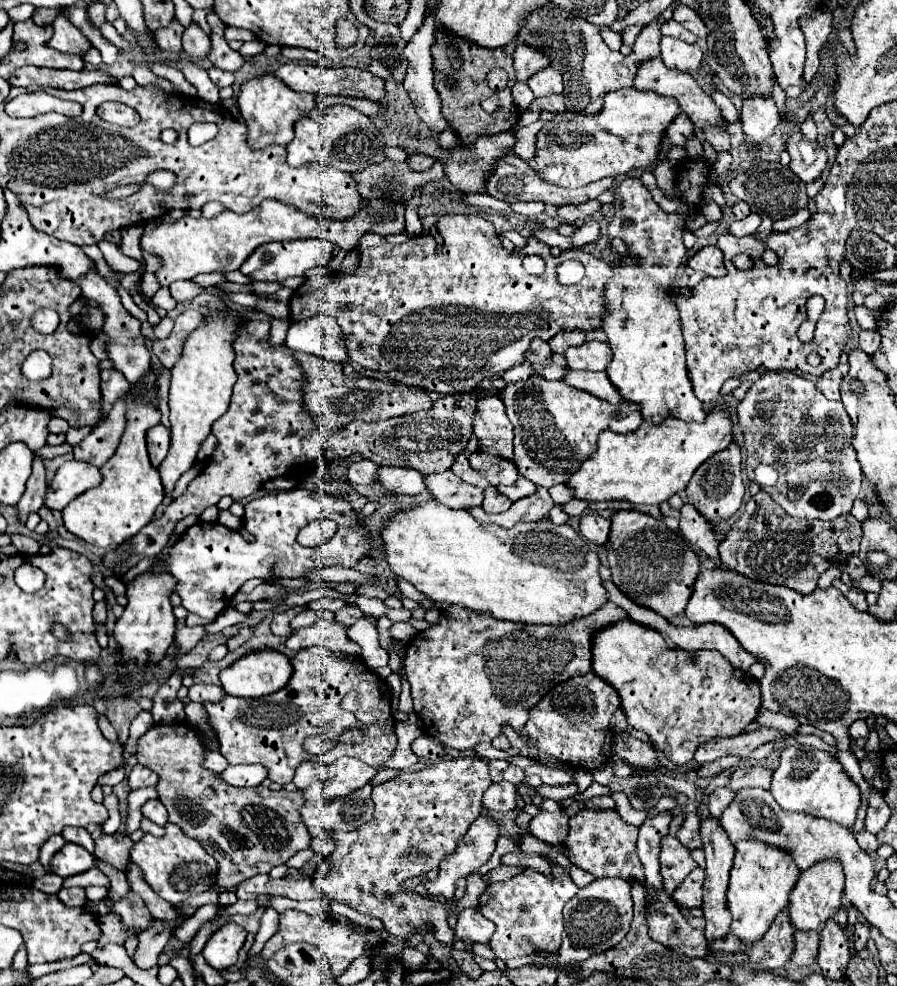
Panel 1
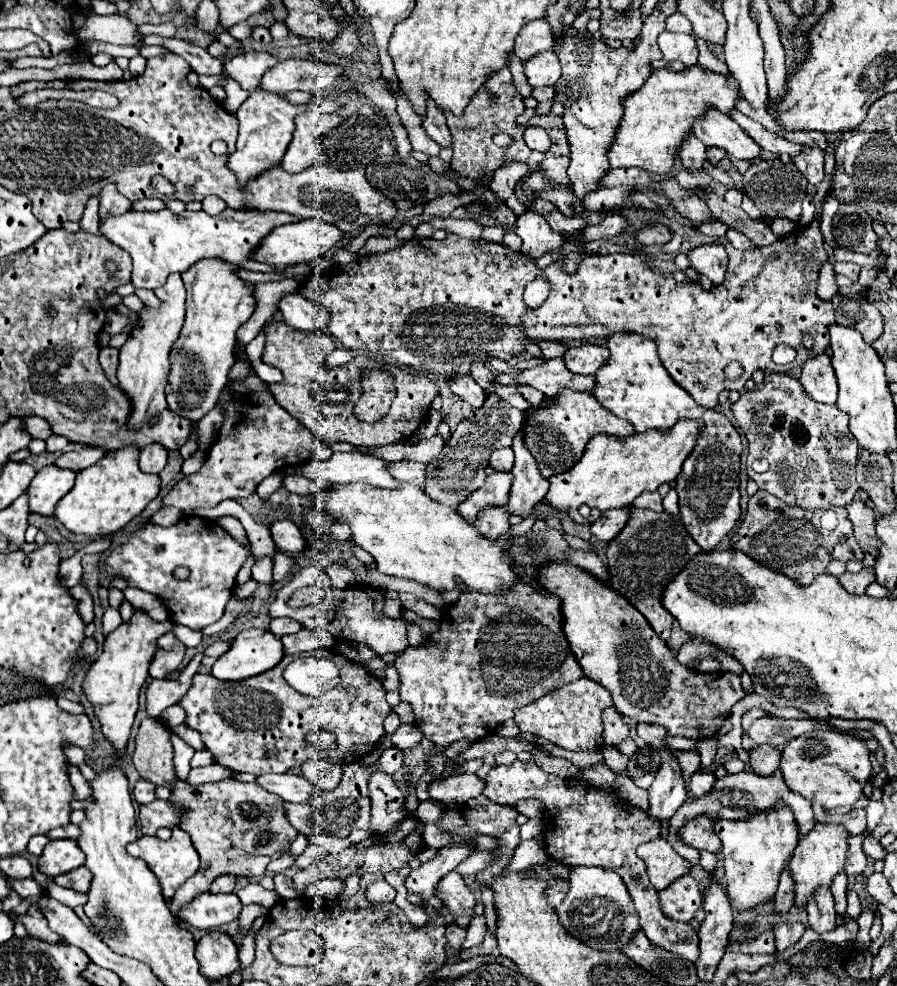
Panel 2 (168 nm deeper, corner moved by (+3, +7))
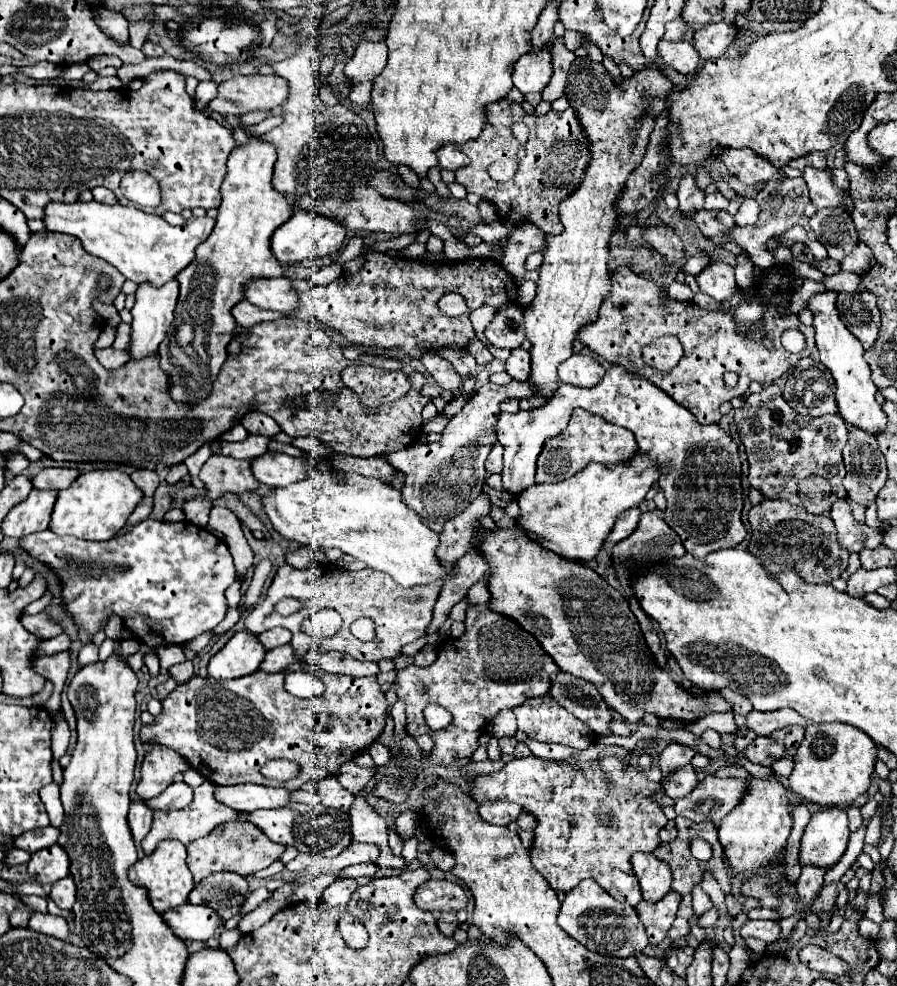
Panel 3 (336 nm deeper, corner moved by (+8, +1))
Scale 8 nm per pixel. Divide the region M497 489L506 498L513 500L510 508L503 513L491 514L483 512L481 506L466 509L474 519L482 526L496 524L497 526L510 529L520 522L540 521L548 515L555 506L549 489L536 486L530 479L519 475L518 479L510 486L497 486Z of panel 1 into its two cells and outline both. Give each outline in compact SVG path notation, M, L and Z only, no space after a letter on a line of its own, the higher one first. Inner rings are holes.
M519 475L518 479L513 484L510 484L510 486L497 486L497 489L500 493L506 495L506 498L516 501L533 494L537 490L537 486L530 479L524 477L524 475Z
M537 486L537 490L526 498L513 501L510 508L503 513L491 514L483 512L481 506L466 509L474 519L482 526L496 524L497 526L510 529L520 522L540 521L548 515L555 506L549 489Z

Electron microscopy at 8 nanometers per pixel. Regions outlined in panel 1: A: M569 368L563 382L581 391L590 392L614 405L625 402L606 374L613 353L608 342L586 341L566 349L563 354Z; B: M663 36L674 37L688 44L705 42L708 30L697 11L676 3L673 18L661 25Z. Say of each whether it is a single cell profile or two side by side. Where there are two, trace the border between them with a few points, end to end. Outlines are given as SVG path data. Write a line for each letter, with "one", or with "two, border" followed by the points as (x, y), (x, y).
A: two, border (569, 370), (587, 370), (604, 371)
B: two, border (673, 18), (693, 32), (699, 40)

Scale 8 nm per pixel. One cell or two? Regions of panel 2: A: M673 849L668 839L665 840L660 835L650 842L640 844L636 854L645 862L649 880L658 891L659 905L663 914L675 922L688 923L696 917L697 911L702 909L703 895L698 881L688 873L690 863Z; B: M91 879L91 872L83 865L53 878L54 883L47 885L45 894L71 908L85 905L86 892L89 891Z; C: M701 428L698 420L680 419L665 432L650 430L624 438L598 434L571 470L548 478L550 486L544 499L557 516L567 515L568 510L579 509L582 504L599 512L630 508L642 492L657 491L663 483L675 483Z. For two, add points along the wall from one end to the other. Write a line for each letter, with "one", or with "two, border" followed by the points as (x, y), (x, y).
A: two, border (687, 873), (672, 882), (658, 891)
B: two, border (53, 883), (69, 888), (85, 893)
C: one

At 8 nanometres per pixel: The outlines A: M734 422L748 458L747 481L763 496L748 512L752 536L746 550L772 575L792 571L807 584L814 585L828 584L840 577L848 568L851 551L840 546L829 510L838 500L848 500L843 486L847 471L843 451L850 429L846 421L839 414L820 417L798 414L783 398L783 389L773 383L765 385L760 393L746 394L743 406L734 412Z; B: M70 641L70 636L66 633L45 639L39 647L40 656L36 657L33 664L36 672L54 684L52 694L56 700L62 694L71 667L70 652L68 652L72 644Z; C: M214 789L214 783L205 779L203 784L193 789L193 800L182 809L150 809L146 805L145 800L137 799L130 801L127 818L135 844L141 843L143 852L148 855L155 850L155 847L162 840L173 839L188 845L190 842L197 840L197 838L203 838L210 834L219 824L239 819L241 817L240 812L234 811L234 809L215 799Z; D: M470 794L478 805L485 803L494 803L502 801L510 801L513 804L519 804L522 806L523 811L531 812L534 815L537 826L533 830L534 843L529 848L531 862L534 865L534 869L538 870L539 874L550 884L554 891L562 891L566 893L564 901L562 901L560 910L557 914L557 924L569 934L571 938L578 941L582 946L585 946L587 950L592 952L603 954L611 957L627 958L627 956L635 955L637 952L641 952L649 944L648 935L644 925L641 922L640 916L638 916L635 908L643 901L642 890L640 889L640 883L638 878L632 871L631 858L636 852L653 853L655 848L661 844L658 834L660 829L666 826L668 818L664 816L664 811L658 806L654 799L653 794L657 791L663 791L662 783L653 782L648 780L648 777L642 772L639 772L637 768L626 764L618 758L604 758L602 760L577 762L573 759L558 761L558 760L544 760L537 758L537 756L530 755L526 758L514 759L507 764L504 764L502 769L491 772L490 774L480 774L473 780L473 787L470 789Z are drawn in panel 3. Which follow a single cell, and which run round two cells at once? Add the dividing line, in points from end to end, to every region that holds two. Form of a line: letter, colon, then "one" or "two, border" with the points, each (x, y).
A: two, border (763, 499), (786, 499), (791, 503), (802, 505), (810, 512), (816, 514), (828, 513)
B: two, border (67, 650), (63, 649), (56, 653), (42, 654), (40, 656)
C: two, border (153, 809), (150, 827), (141, 842)
D: two, border (566, 893), (582, 879), (592, 878), (616, 899), (634, 908)

